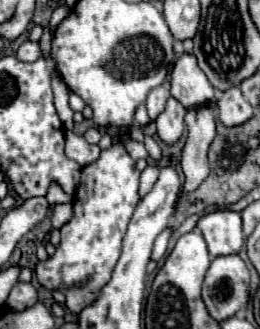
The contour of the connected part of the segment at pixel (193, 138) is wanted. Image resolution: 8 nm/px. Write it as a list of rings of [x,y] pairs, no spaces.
[[[190,109],[186,113],[186,125],[188,125],[188,139],[186,139],[186,145],[182,149],[182,171],[186,175],[186,183],[184,183],[184,191],[194,191],[210,173],[208,169],[208,159],[206,159],[206,153],[208,153],[208,147],[214,139],[214,133],[216,133],[216,109]]]

